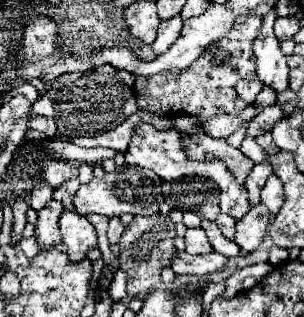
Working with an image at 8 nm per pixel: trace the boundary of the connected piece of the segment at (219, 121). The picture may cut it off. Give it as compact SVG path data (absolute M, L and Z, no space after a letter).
M249 105L245 111L241 111L241 115L217 115L215 119L209 121L201 121L205 127L205 133L211 137L229 137L231 133L235 133L241 123L251 121L255 117L255 105Z

